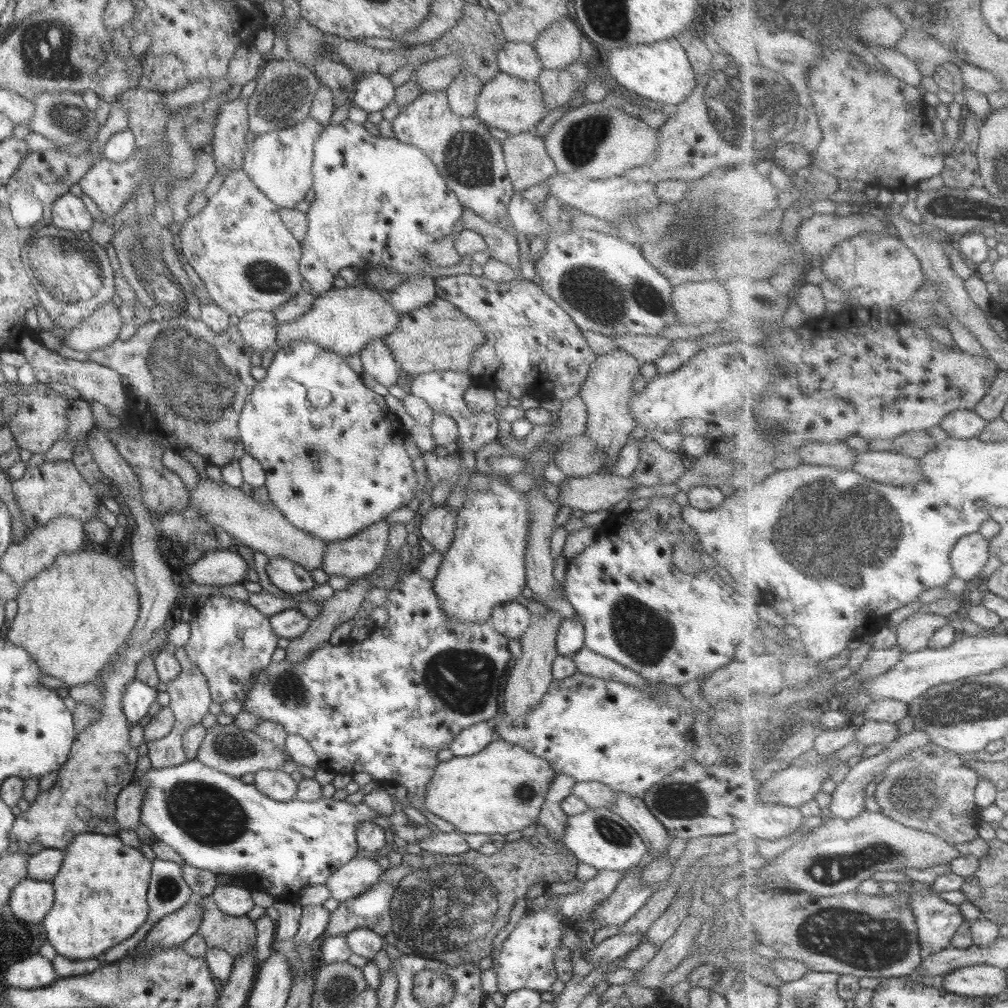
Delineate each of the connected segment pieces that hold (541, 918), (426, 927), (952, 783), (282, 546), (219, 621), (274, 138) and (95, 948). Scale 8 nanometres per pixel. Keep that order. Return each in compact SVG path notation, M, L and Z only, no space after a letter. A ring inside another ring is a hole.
M550 892L545 895L549 900L549 905L544 911L534 911L532 906L528 906L528 913L525 912L504 940L502 950L491 967L497 974L497 990L502 994L507 995L520 989L530 989L539 993L550 991L552 984L558 979L554 969L554 952L561 944L564 928L573 927L575 924L561 912L554 913L554 910L558 912L558 895L562 894Z
M522 837L519 841L505 843L491 855L470 849L464 854L434 854L422 851L421 855L406 853L400 866L393 866L380 874L380 878L365 892L349 898L330 913L324 936L342 936L358 928L376 932L385 942L392 944L403 954L434 959L456 966L463 962L476 963L491 956L492 940L508 924L516 898L522 898L530 886L536 883L548 885L575 879L579 860L566 847L535 842Z
M932 742L890 763L886 774L878 780L875 798L884 814L918 830L932 831L954 845L962 844L980 838L982 807L977 803L977 789L981 778L980 771L972 768L963 755ZM971 816L980 816L980 822Z
M200 477L196 486L185 488L185 492L189 493L189 506L195 506L214 530L224 530L231 538L236 538L254 551L263 552L268 558L287 558L310 571L321 568L327 543L292 526L271 502L258 502L243 493L242 489L224 481L215 482L209 477Z
M210 595L202 606L193 608L193 617L189 621L190 639L182 648L190 661L204 674L209 691L214 702L239 700L243 704L248 689L251 689L251 679L264 672L272 662L272 655L278 648L279 637L274 633L269 618L258 609L242 600L233 600L223 595Z
M310 117L295 126L256 136L249 144L242 169L252 183L279 208L294 209L314 183L313 147L323 127Z
M83 832L76 834L72 842L63 849L64 860L62 867L56 877L51 880L55 890L55 901L53 907L48 911L46 918L41 922L43 924L47 941L54 946L58 955L65 956L72 960L86 960L88 958L101 958L108 949L116 946L118 943L130 938L146 922L149 913L149 904L147 903L147 890L151 881L151 860L143 855L139 849L124 845L118 835L92 834Z

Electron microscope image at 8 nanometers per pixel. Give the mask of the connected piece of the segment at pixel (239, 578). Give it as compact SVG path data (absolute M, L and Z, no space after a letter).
M230 548L204 553L187 568L189 583L211 586L238 585L245 580L249 569L240 553Z

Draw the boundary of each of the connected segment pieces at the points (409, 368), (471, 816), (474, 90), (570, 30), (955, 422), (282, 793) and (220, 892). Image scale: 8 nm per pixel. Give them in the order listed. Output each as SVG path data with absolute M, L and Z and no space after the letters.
M436 297L426 306L401 314L399 326L384 340L399 367L416 376L438 371L466 372L473 354L484 342L482 336L485 334L471 318L462 314L451 302Z
M500 739L472 756L455 756L450 760L439 762L425 790L425 803L430 817L436 821L443 818L462 834L506 835L516 830L522 831L526 826L536 822L550 783L556 780L556 777L555 770L546 760Z
M467 73L458 75L447 88L448 107L454 115L468 117L475 115L475 100L484 82Z
M566 15L545 28L532 46L537 50L543 68L564 69L580 57L580 42L585 38L578 23Z
M958 410L950 413L942 426L950 433L951 437L972 440L979 437L990 424L977 410Z
M259 770L254 773L254 786L280 802L294 801L297 793L297 781L283 770Z
M218 884L209 897L224 914L234 917L247 916L255 905L249 889L232 884Z

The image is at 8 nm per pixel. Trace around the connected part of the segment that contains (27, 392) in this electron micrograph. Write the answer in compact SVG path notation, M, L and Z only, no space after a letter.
M16 381L12 383L12 386L17 386L18 392L9 395L16 396L20 403L16 414L12 415L6 428L11 430L14 440L18 443L18 448L29 450L34 454L45 453L52 445L61 440L67 432L69 427L67 412L69 412L70 402L66 398L62 398L58 392L49 388L47 383L23 385Z

